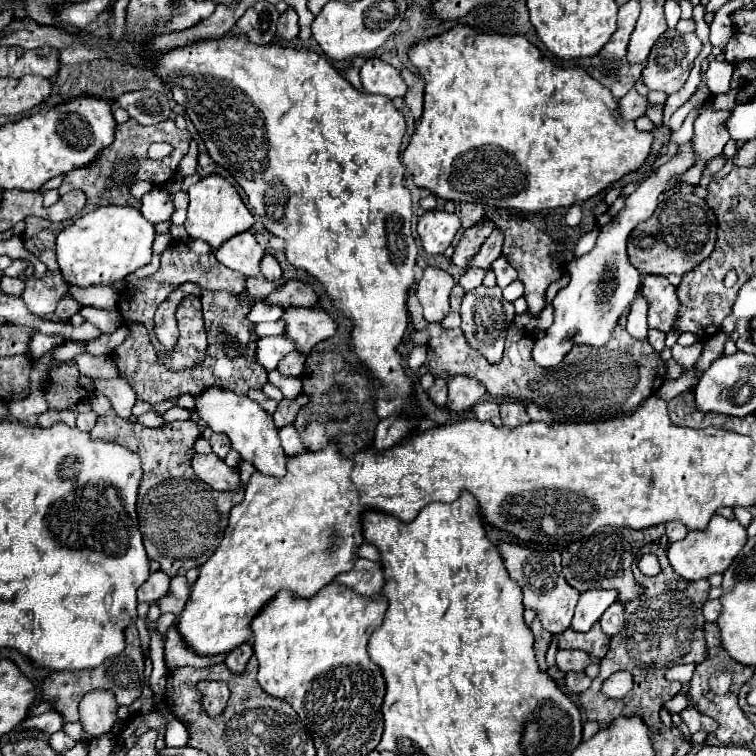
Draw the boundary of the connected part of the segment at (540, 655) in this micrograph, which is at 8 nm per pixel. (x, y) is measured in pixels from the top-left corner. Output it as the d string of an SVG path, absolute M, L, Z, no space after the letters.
M535 619L533 623L531 623L531 631L533 631L533 635L535 635L535 653L537 653L537 661L539 661L539 667L541 667L541 671L547 671L547 661L545 661L545 653L547 653L547 647L549 647L549 643L551 643L551 633L547 633L545 629L543 629L543 625L541 625L541 621L539 619Z

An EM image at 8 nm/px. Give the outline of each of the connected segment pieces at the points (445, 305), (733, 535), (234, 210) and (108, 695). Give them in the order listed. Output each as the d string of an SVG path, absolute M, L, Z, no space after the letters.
M427 267L421 273L421 281L417 287L417 299L423 307L423 317L427 323L441 323L449 313L449 293L453 289L453 279L449 273Z
M713 515L709 527L701 531L689 531L685 539L669 545L669 561L673 569L685 579L693 581L707 579L713 573L723 573L733 563L737 553L743 549L745 541L747 541L747 531L737 519L725 519L721 515Z
M221 175L203 177L187 193L189 193L191 201L189 201L189 209L187 209L185 229L187 229L191 239L203 239L213 249L217 249L221 243L225 243L233 235L237 235L241 231L247 231L255 223L251 211L245 207L237 189L227 179L223 179Z
M106 689L89 691L79 703L83 729L94 738L101 737L109 732L117 721L117 710L118 705L111 691Z

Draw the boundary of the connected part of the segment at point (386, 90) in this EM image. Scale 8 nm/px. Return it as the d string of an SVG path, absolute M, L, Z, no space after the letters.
M367 59L363 65L361 65L361 83L363 83L363 89L367 93L377 93L377 95L385 95L385 97L405 97L407 93L407 85L401 77L401 73L381 61L381 59Z

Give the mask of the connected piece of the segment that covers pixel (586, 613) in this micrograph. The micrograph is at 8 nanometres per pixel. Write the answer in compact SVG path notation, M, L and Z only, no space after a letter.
M591 589L581 593L571 627L575 631L589 631L613 603L617 603L617 589Z

